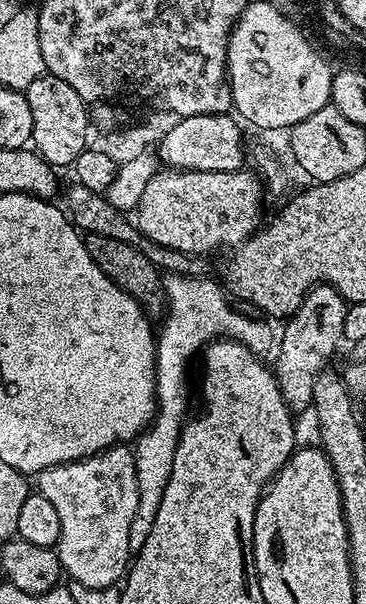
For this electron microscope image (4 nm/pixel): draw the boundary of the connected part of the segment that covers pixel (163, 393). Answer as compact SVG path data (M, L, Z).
M173 273L163 278L166 312L162 317L164 327L161 331L159 328L156 343L156 415L151 425L134 442L138 511L134 515L134 523L130 523L130 549L133 554L142 549L146 535L150 535L150 527L154 527L154 515L158 515L158 503L162 503L162 495L170 479L174 451L190 416L188 400L194 397L194 385L188 382L188 372L192 369L192 360L195 357L197 360L202 350L217 339L231 339L253 351L271 350L274 345L274 333L272 337L272 329L267 325L269 322L255 321L244 313L235 313L228 306L229 298L223 284L212 280L211 276L191 277Z

